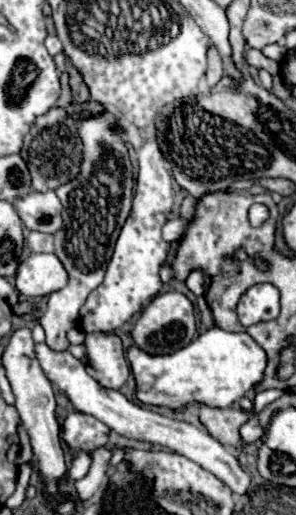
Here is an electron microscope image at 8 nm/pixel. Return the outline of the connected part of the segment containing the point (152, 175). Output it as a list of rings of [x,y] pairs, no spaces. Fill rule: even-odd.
[[[154,140],[146,142],[138,150],[138,178],[136,178],[136,192],[132,198],[132,210],[116,240],[116,248],[108,264],[104,282],[90,292],[86,304],[82,306],[84,332],[112,332],[120,328],[138,310],[142,310],[146,302],[154,298],[162,288],[158,272],[170,250],[170,244],[162,238],[162,226],[166,224],[168,214],[174,206],[172,176],[164,166],[166,158],[162,156]]]

